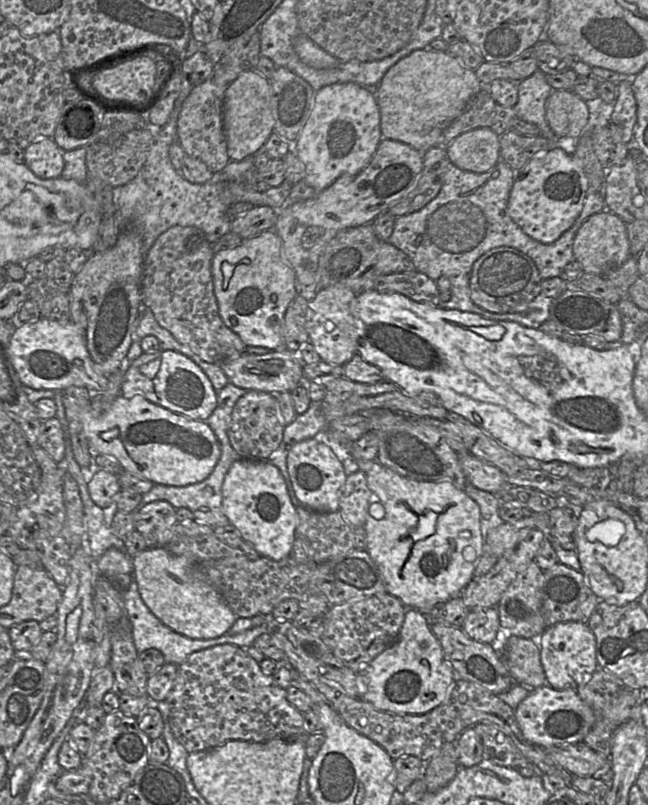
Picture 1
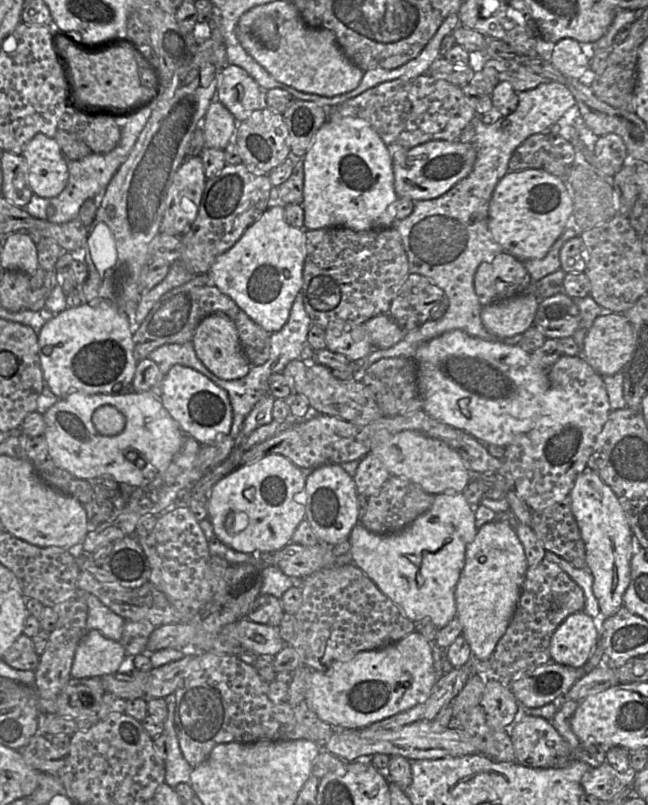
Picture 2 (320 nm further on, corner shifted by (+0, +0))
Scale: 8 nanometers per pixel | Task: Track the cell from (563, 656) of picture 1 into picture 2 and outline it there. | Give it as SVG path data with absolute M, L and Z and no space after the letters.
M584 611L569 615L556 628L550 642L552 662L574 668L582 667L598 642L593 619Z

